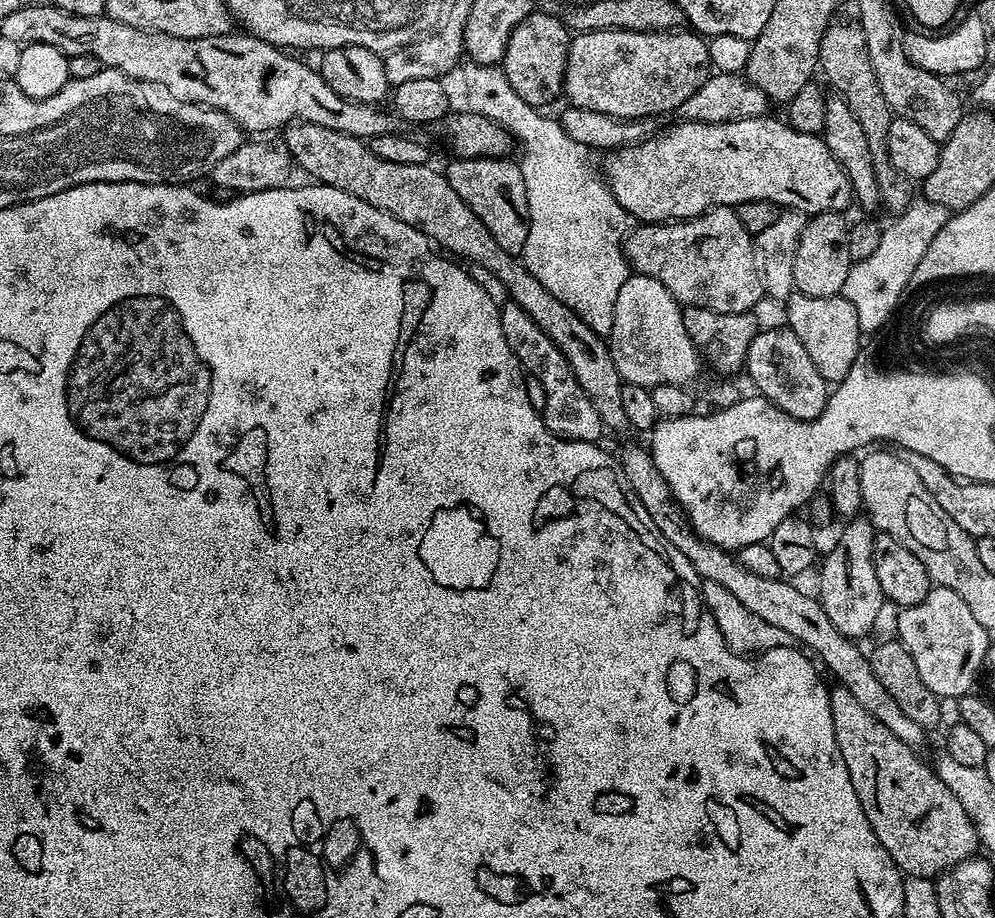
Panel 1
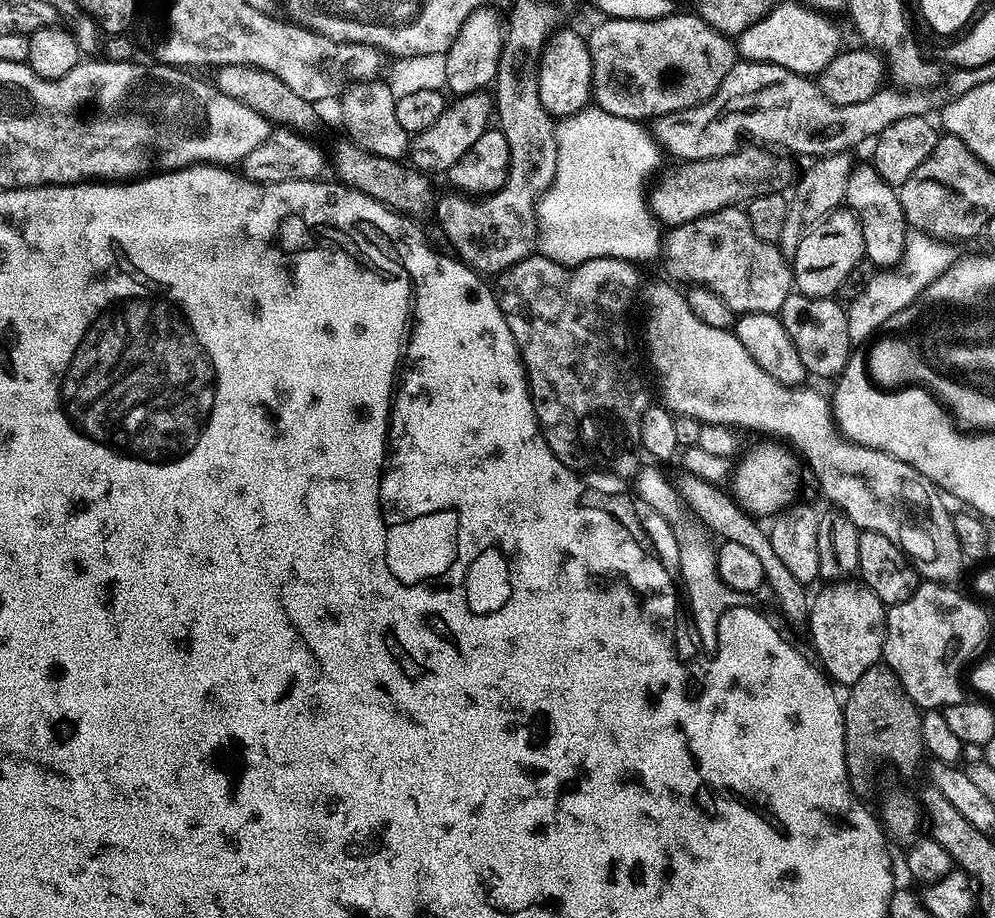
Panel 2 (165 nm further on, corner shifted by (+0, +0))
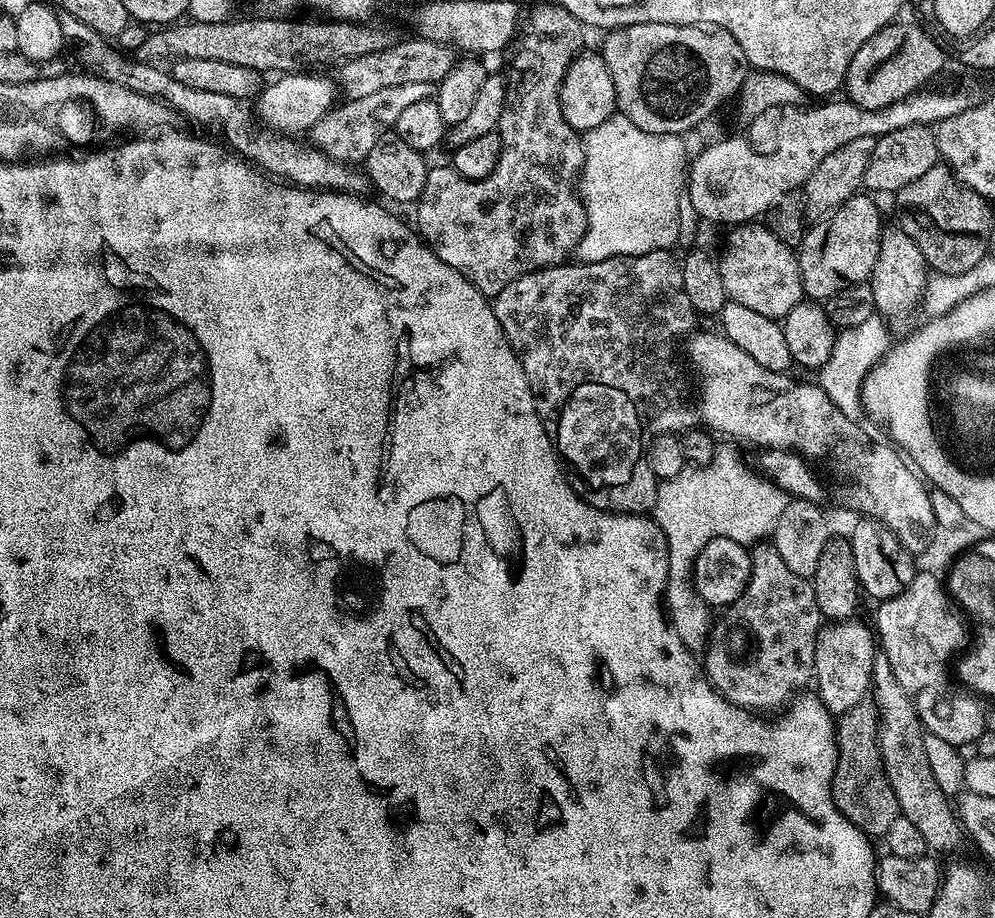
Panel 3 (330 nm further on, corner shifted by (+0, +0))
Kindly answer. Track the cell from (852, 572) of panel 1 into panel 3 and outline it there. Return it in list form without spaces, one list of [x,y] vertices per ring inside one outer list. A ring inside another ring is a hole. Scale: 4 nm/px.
[[[853,618],[825,623],[816,639],[814,692],[826,710],[836,718],[850,710],[850,706],[858,706],[858,702],[869,695],[872,687],[872,663],[878,655],[878,644],[873,629],[858,621]]]

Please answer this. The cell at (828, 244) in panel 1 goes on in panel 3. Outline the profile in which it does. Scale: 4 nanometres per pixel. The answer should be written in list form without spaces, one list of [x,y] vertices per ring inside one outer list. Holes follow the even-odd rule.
[[[857,194],[849,198],[838,210],[817,220],[805,231],[804,240],[798,249],[800,273],[804,283],[805,297],[823,302],[838,294],[846,286],[865,283],[878,262],[880,245],[880,208],[868,194]]]

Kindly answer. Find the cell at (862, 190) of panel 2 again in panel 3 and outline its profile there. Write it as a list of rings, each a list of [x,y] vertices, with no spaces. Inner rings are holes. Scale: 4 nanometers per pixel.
[[[899,226],[885,227],[880,234],[878,262],[874,262],[874,270],[870,277],[876,312],[888,322],[906,319],[908,311],[923,301],[929,275],[928,261],[925,260],[922,250],[918,250],[910,234],[903,232]]]

